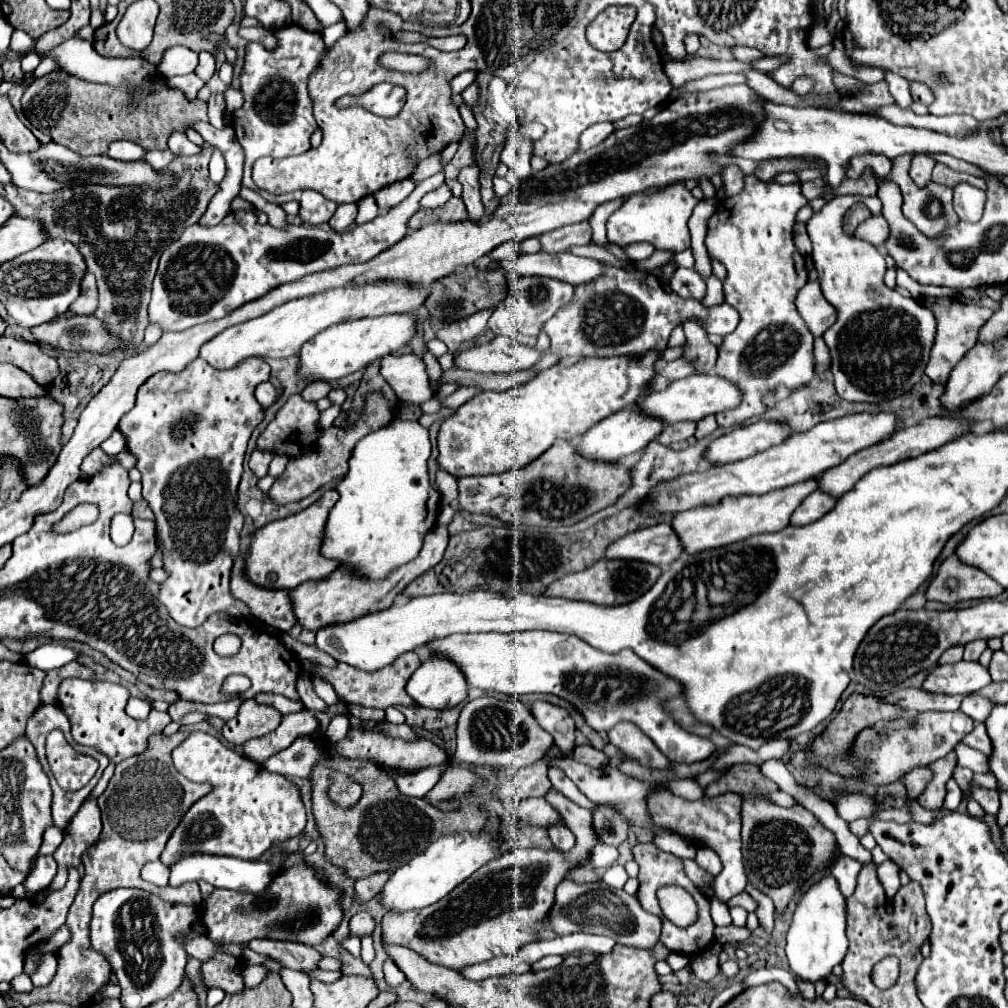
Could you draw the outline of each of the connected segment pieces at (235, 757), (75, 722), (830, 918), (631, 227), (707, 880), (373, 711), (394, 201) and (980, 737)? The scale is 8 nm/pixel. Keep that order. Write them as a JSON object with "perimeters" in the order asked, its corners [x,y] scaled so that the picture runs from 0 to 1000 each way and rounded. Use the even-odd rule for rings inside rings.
{"perimeters":[[[[190,726],[171,746],[174,762],[192,776],[206,776],[210,786],[185,806],[171,831],[165,837],[161,855],[173,857],[181,849],[204,845],[232,849],[240,853],[256,853],[270,835],[288,833],[304,819],[304,802],[292,776],[278,768],[268,768],[258,758],[238,750],[218,732],[204,726]]],[[[65,673],[58,683],[58,696],[71,716],[71,730],[77,738],[91,740],[103,746],[111,758],[139,748],[145,744],[149,728],[161,726],[171,714],[165,706],[151,704],[145,714],[133,714],[123,706],[125,694],[129,692],[127,685],[119,679],[109,677],[87,677],[79,673]]],[[[813,871],[808,875],[790,897],[786,917],[782,923],[780,948],[786,964],[798,974],[812,974],[819,970],[829,956],[835,956],[841,942],[839,931],[839,891],[833,885],[829,871]]],[[[677,181],[663,183],[661,187],[647,192],[629,192],[603,216],[601,220],[603,238],[613,244],[623,244],[629,240],[645,240],[651,248],[677,250],[685,246],[683,216],[687,214],[688,198],[690,196],[685,192],[685,188],[681,188]]],[[[679,853],[679,861],[681,861],[681,867],[683,867],[683,871],[690,877],[690,879],[702,879],[702,877],[706,877],[706,873],[708,873],[708,869],[704,869],[700,863],[696,863],[688,853]]],[[[345,700],[345,706],[359,714],[381,714],[381,704],[375,702],[359,702],[359,700]]],[[[407,177],[392,181],[387,185],[370,192],[375,205],[378,208],[385,208],[399,200],[411,188],[411,182]]],[[[968,718],[966,724],[954,732],[954,738],[962,740],[962,742],[966,742],[966,744],[972,744],[972,746],[976,746],[978,750],[984,748],[982,732],[980,732],[980,728],[978,728],[978,720],[976,720],[976,718]]]]}

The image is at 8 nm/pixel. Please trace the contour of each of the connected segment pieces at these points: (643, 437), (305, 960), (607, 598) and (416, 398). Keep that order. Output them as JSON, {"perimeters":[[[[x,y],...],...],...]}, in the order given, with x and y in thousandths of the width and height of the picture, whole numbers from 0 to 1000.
{"perimeters":[[[[623,405],[623,407],[613,408],[611,411],[605,411],[603,415],[593,419],[571,438],[571,442],[577,452],[597,456],[597,458],[607,458],[607,456],[613,456],[617,452],[623,452],[623,450],[629,450],[629,448],[635,448],[637,444],[641,444],[641,440],[647,438],[657,429],[657,425],[659,425],[659,421],[655,417],[645,417],[645,413],[637,413],[637,409],[633,409],[633,405]]],[[[248,933],[246,940],[250,940],[256,946],[262,946],[266,950],[276,952],[282,960],[298,962],[298,964],[310,964],[315,960],[317,944],[310,938],[296,937],[296,935],[280,935],[280,933]]],[[[599,554],[577,567],[569,567],[565,571],[560,571],[558,575],[552,575],[550,579],[544,581],[542,591],[560,591],[565,595],[581,595],[597,601],[613,601],[613,599],[623,599],[633,591],[641,589],[655,569],[657,565],[649,560],[641,560],[633,556],[601,556]]],[[[387,351],[377,359],[377,371],[387,379],[395,397],[419,401],[431,391],[425,383],[423,361],[411,351]]]]}

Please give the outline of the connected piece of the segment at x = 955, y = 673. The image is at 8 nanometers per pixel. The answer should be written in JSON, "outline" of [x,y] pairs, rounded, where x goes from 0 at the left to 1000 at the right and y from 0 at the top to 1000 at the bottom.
{"outline":[[[950,657],[929,661],[915,679],[915,685],[925,688],[964,688],[984,677],[980,663],[970,657]]]}

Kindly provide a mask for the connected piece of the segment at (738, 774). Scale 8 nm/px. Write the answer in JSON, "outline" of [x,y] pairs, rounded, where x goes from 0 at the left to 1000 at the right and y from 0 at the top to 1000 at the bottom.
{"outline":[[[732,758],[726,760],[720,768],[716,768],[710,776],[702,780],[704,784],[728,784],[730,788],[738,788],[740,794],[736,798],[736,847],[742,873],[750,877],[758,887],[768,893],[770,905],[778,905],[784,891],[790,883],[806,871],[810,863],[817,859],[823,851],[829,831],[823,823],[819,823],[800,802],[786,800],[776,802],[762,796],[756,786],[772,784],[772,780],[756,770],[754,760],[748,758]]]}

